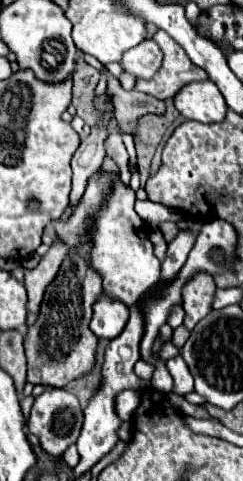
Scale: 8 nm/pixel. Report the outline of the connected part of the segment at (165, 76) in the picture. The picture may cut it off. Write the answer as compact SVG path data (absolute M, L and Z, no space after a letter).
M156 30L152 40L158 46L168 46L168 52L164 52L164 62L160 70L150 78L150 82L148 80L136 82L136 88L140 92L152 94L158 100L166 100L166 98L176 96L178 90L190 82L208 80L208 74L196 68L196 64L186 56L182 46L174 42L168 34L164 34L164 30Z

